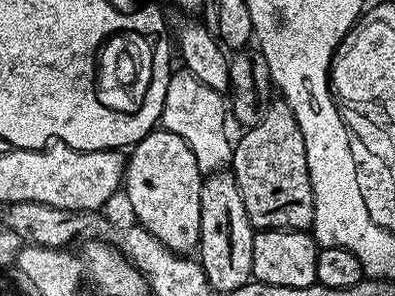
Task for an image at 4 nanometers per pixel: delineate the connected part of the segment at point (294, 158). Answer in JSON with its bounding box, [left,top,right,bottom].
[230,110,314,230]

